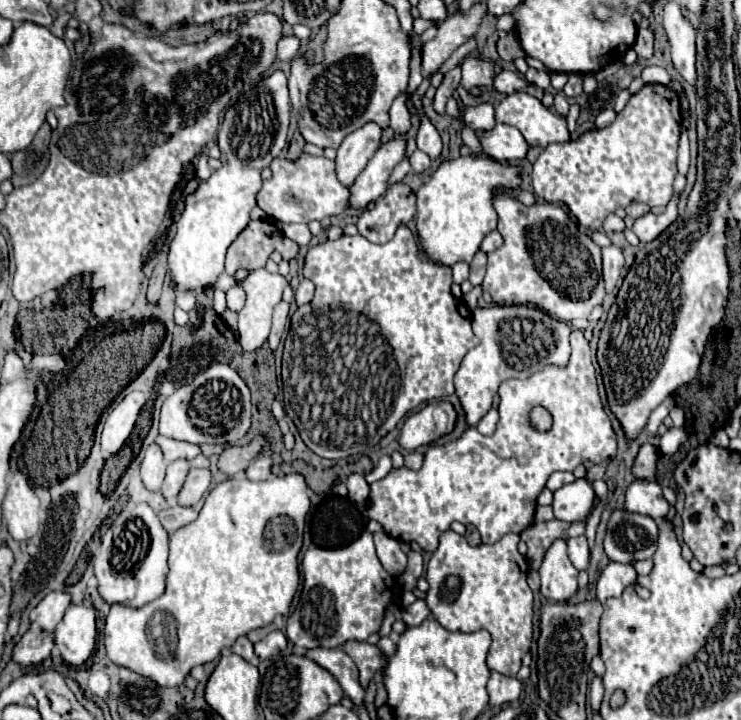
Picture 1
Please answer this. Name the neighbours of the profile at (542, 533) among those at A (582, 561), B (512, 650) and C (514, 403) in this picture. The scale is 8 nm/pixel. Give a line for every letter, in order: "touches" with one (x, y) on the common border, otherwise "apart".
A: touches (575, 536)
B: touches (527, 562)
C: touches (527, 527)

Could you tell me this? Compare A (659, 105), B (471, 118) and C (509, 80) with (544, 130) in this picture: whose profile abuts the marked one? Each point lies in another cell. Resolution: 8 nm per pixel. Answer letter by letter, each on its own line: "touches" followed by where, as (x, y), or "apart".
A: touches (556, 142)
B: touches (494, 115)
C: touches (512, 92)

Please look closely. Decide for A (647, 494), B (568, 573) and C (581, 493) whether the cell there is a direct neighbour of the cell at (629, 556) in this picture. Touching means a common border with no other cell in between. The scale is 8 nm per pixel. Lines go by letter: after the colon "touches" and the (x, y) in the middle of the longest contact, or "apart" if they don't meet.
A: touches (641, 513)
B: apart
C: apart

